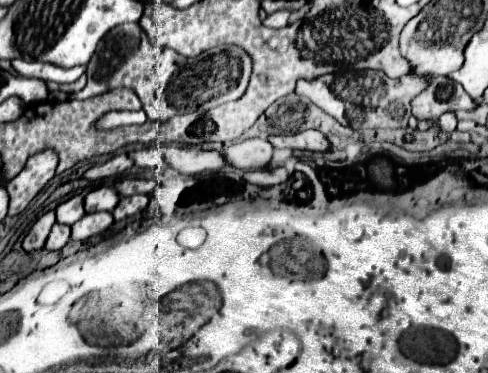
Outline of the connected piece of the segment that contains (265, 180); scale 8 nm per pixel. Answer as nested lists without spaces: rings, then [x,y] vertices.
[[[262,168],[262,170],[244,172],[242,178],[256,186],[274,186],[286,182],[290,178],[290,172],[286,172],[284,168]]]

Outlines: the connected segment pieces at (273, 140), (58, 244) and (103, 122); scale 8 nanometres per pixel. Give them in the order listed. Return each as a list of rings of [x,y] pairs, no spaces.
[[[304,130],[288,136],[268,136],[268,142],[274,148],[290,148],[290,150],[310,150],[310,152],[326,152],[328,140],[318,130]]]
[[[54,224],[50,234],[48,234],[48,240],[46,240],[46,250],[60,250],[66,242],[70,240],[70,226],[64,226],[64,224]]]
[[[112,110],[112,112],[106,112],[102,114],[98,120],[96,120],[96,128],[98,130],[112,130],[112,128],[118,128],[118,126],[130,126],[130,124],[144,124],[148,118],[146,118],[146,112],[144,110]]]

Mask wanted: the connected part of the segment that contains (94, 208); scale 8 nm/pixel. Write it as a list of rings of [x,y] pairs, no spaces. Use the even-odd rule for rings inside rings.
[[[100,186],[100,188],[86,194],[84,208],[86,208],[86,212],[98,212],[98,210],[112,212],[116,208],[118,200],[120,200],[120,196],[118,196],[118,192],[114,188]]]

